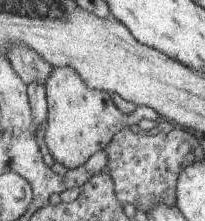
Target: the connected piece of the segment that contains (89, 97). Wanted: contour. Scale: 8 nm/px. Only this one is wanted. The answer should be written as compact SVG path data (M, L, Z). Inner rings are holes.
M56 67L45 85L49 118L44 151L64 168L81 169L98 150L106 150L116 132L130 125L130 115L116 108L110 93L88 86L74 67Z

